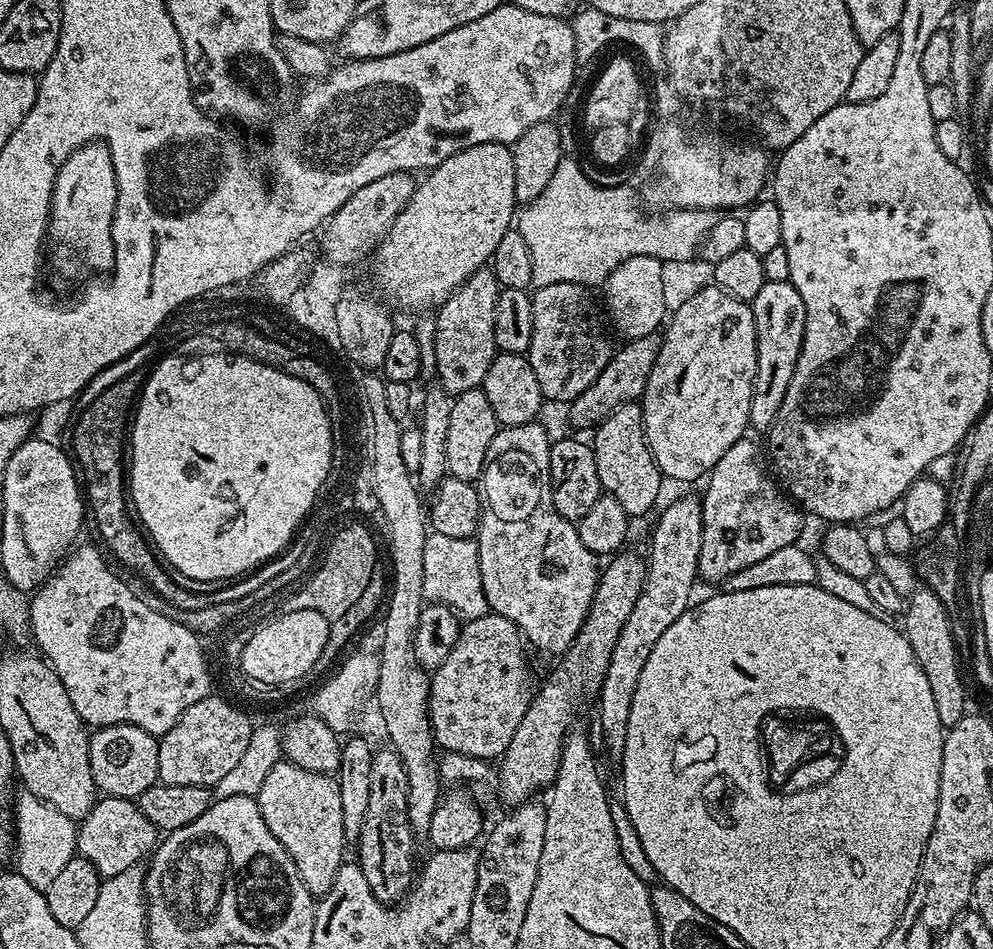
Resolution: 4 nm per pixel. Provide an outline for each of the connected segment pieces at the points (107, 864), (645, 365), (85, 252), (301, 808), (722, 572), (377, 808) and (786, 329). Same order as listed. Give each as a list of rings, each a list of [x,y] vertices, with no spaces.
[[[101,795],[84,819],[79,821],[76,829],[77,853],[86,862],[90,862],[102,878],[122,874],[122,870],[141,863],[157,843],[158,830],[150,818],[142,814],[135,799],[127,800],[121,796]]]
[[[659,331],[646,334],[644,337],[625,339],[621,348],[611,353],[605,369],[598,374],[592,385],[587,386],[582,394],[571,400],[567,405],[568,416],[576,428],[595,429],[618,406],[639,401],[646,390],[646,382],[650,378],[650,370],[654,370],[654,362],[658,358],[660,341]]]
[[[93,142],[75,148],[56,175],[52,191],[52,214],[48,221],[50,264],[52,260],[53,266],[62,275],[84,276],[87,272],[108,274],[115,269],[112,223],[117,198],[114,162],[107,143]]]
[[[281,762],[270,770],[266,782],[262,782],[258,803],[266,826],[270,826],[270,834],[274,834],[274,838],[282,842],[286,854],[290,854],[290,862],[294,862],[306,890],[310,890],[314,898],[325,896],[330,886],[334,886],[334,874],[338,874],[346,860],[342,802],[338,799],[335,779],[322,772],[302,770]]]
[[[751,438],[734,442],[734,446],[730,446],[730,450],[726,450],[726,454],[722,454],[722,458],[718,458],[712,467],[706,480],[708,489],[702,495],[700,506],[704,523],[702,550],[698,554],[698,576],[701,581],[709,580],[719,585],[730,574],[801,539],[801,509],[785,495],[770,472],[768,477],[767,471],[765,453],[761,445],[759,448]]]
[[[383,746],[384,748],[377,747],[372,754],[372,761],[370,762],[370,802],[366,809],[366,818],[362,824],[362,834],[358,841],[358,847],[360,847],[360,857],[358,857],[358,863],[362,874],[366,874],[366,886],[370,886],[370,890],[374,894],[374,898],[378,898],[384,904],[389,906],[396,906],[403,901],[404,897],[412,891],[414,887],[414,873],[418,868],[418,860],[416,864],[416,844],[418,844],[418,837],[413,834],[412,827],[410,826],[410,814],[408,813],[408,775],[406,770],[402,766],[402,758],[396,753],[395,748],[391,746]]]
[[[787,279],[782,282],[765,280],[762,290],[750,301],[750,307],[756,327],[756,377],[748,423],[753,433],[764,434],[771,428],[774,418],[778,418],[782,398],[786,398],[786,386],[790,386],[790,378],[794,378],[806,330],[806,305],[802,302],[802,294],[798,294],[792,281]]]

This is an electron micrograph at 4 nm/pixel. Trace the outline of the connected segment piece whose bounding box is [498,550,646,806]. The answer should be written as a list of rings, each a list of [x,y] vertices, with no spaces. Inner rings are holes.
[[[628,550],[621,551],[616,555],[613,555],[607,563],[603,565],[602,571],[600,573],[600,581],[596,587],[596,593],[592,599],[592,605],[588,611],[588,616],[582,622],[582,626],[578,630],[578,634],[574,638],[574,642],[570,645],[567,650],[565,650],[564,655],[559,657],[556,669],[549,674],[544,680],[544,685],[537,687],[535,689],[530,706],[526,710],[526,714],[522,718],[522,722],[518,726],[518,730],[514,730],[514,738],[510,738],[510,746],[506,746],[503,756],[500,757],[498,761],[498,767],[500,767],[500,800],[507,806],[515,806],[517,804],[526,804],[533,799],[532,796],[535,792],[543,793],[554,782],[554,778],[558,774],[558,766],[560,765],[560,755],[562,754],[562,746],[564,745],[564,735],[568,733],[569,728],[573,727],[574,720],[572,716],[576,716],[580,712],[580,707],[587,702],[588,699],[599,697],[600,687],[602,686],[602,678],[606,674],[606,666],[610,666],[610,654],[614,654],[614,642],[618,642],[618,634],[622,634],[622,626],[626,626],[626,618],[630,618],[630,610],[634,610],[634,606],[638,602],[638,594],[642,594],[642,586],[644,585],[644,574],[646,571],[645,559],[640,555],[628,553]]]

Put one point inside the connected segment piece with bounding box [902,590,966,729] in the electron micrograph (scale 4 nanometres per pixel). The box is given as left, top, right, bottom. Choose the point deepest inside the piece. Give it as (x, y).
(925, 624)

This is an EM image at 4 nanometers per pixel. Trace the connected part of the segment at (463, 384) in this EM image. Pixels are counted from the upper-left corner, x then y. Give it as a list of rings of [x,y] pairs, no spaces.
[[[491,267],[480,268],[458,290],[446,298],[446,302],[441,304],[435,313],[437,322],[436,332],[436,352],[437,352],[437,372],[435,379],[439,387],[445,388],[449,396],[455,398],[460,396],[466,390],[474,390],[481,387],[486,378],[486,370],[490,370],[490,362],[494,362],[498,351],[494,342],[494,306],[498,306],[498,298],[502,289]]]

